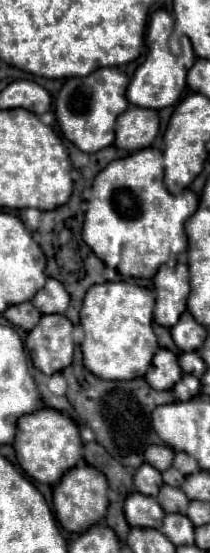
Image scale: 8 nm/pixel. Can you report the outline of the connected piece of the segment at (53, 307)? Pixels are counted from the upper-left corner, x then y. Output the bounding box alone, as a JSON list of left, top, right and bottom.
[33,279,69,313]

